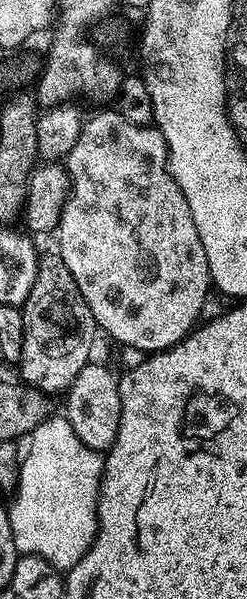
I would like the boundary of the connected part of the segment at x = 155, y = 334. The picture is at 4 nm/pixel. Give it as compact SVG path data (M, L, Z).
M104 107L101 113L96 113L93 117L89 116L84 123L84 129L78 135L78 143L74 143L74 147L69 151L66 158L66 168L68 170L68 180L70 182L70 188L68 190L68 198L64 204L64 210L60 213L60 223L54 230L54 238L60 244L58 249L58 256L64 260L66 267L70 267L70 275L74 275L74 283L78 283L78 291L82 291L82 299L86 299L86 307L90 307L90 311L94 315L97 326L101 330L104 329L117 341L117 346L137 349L143 355L151 355L154 353L161 353L163 349L169 349L174 347L183 341L193 329L196 328L198 322L201 320L200 312L204 309L204 304L208 301L208 289L210 293L210 286L212 285L212 276L208 270L208 264L206 263L206 251L202 251L202 239L198 239L198 227L194 227L194 215L190 215L190 203L186 203L186 195L182 195L182 187L178 187L178 183L174 179L174 175L168 169L168 148L166 147L166 139L161 135L160 130L152 125L139 125L138 123L130 123L127 119L122 119L122 115L116 112L115 108Z

